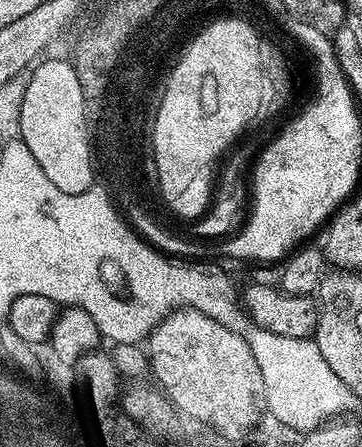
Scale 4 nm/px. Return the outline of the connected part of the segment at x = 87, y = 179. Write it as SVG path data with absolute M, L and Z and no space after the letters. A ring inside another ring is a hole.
M44 58L31 69L20 100L19 139L34 154L34 162L42 166L42 174L66 194L83 196L92 184L94 168L88 162L88 148L84 148L84 120L80 120L80 91L75 89L73 67L68 58Z

